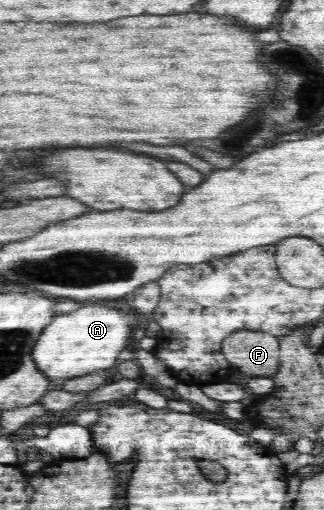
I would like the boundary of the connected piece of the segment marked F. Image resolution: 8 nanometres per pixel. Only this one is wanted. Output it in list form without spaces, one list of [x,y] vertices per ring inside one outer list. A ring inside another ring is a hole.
[[[238,330],[222,344],[222,354],[245,377],[274,378],[280,366],[280,341],[270,333]]]

